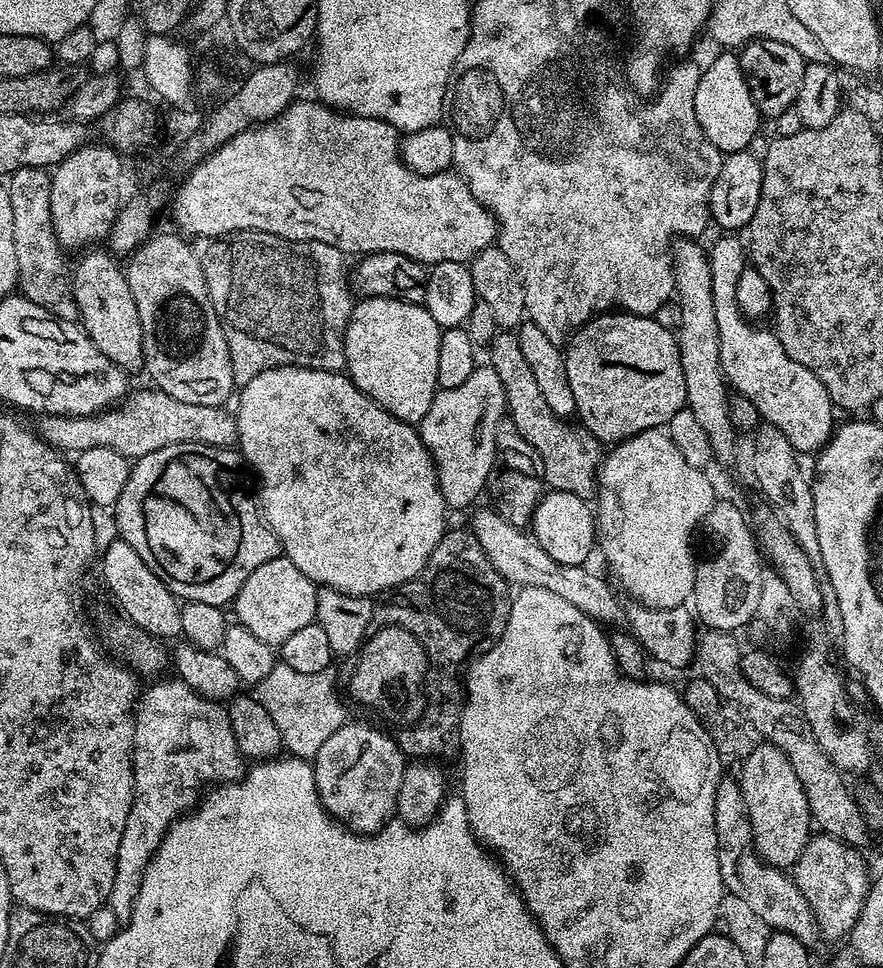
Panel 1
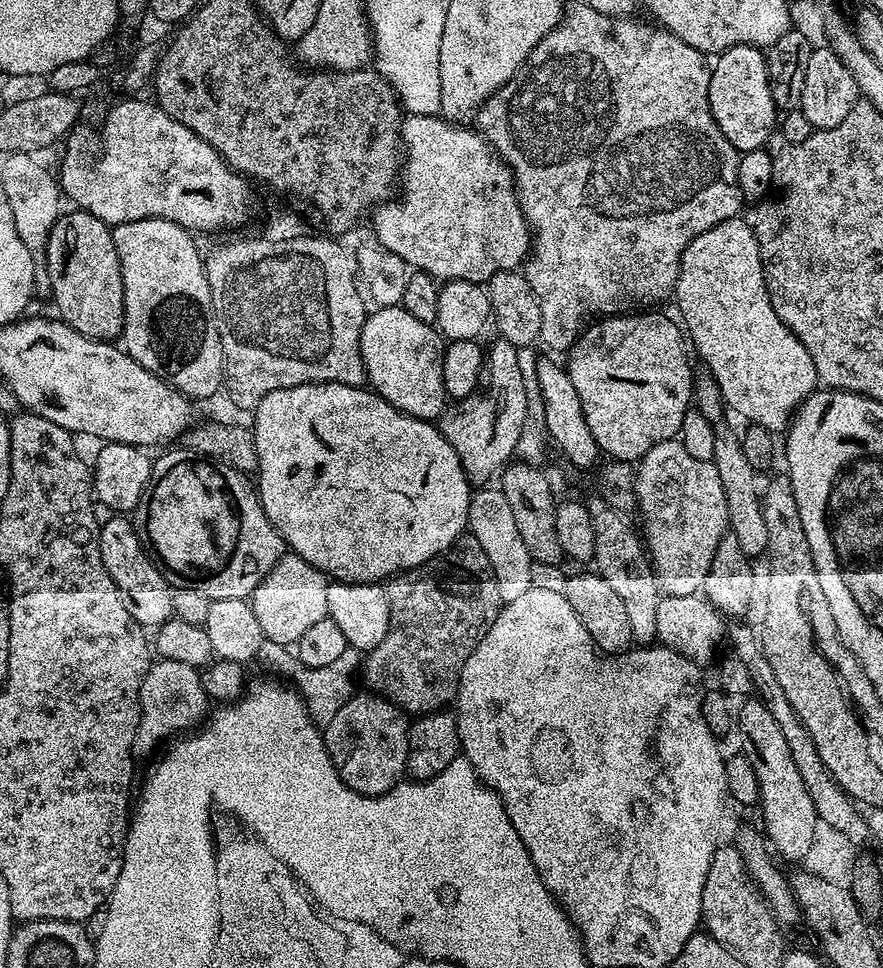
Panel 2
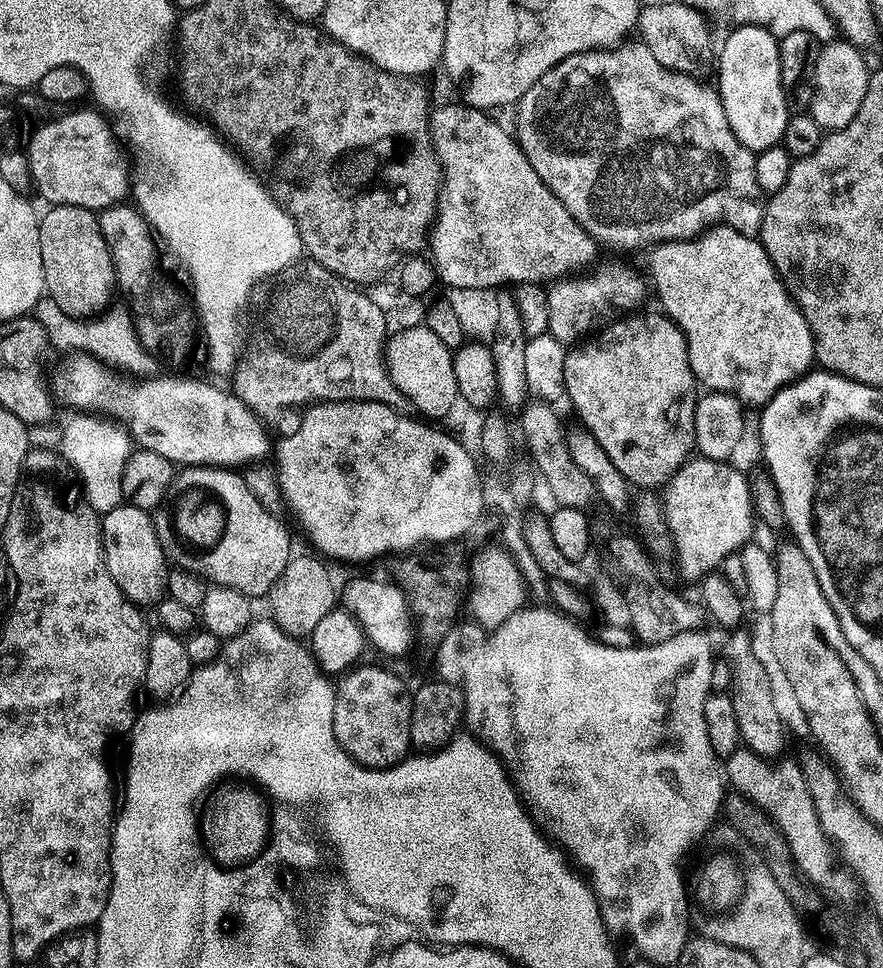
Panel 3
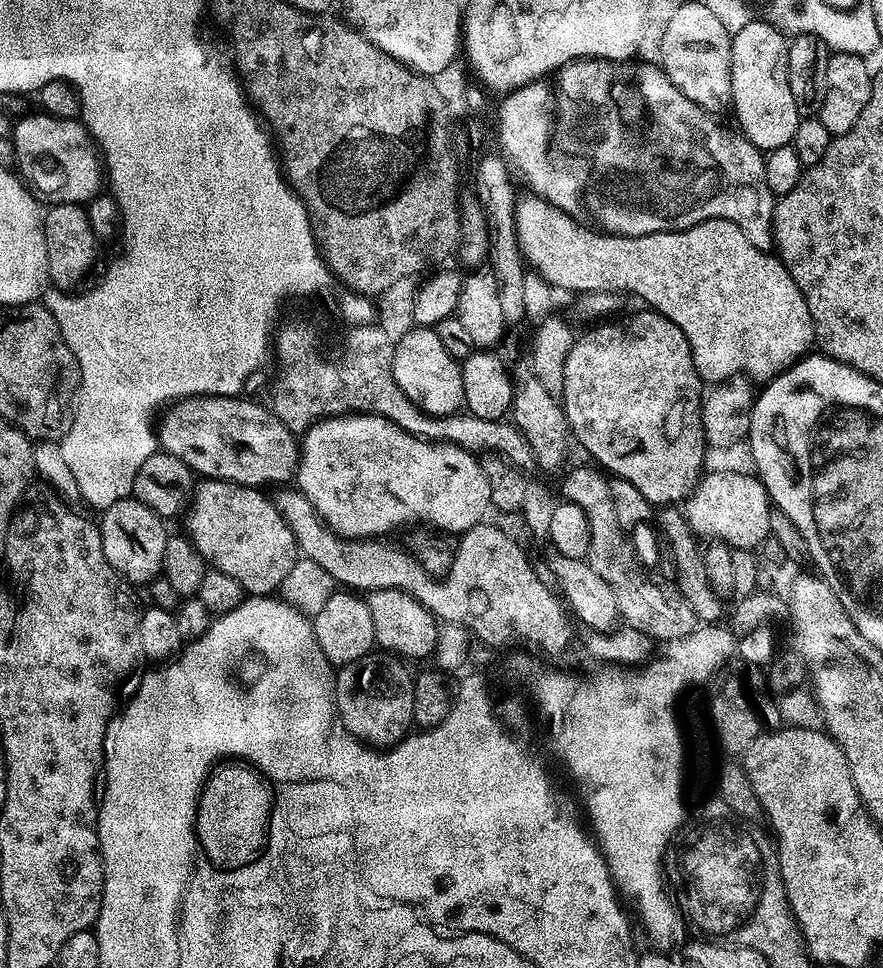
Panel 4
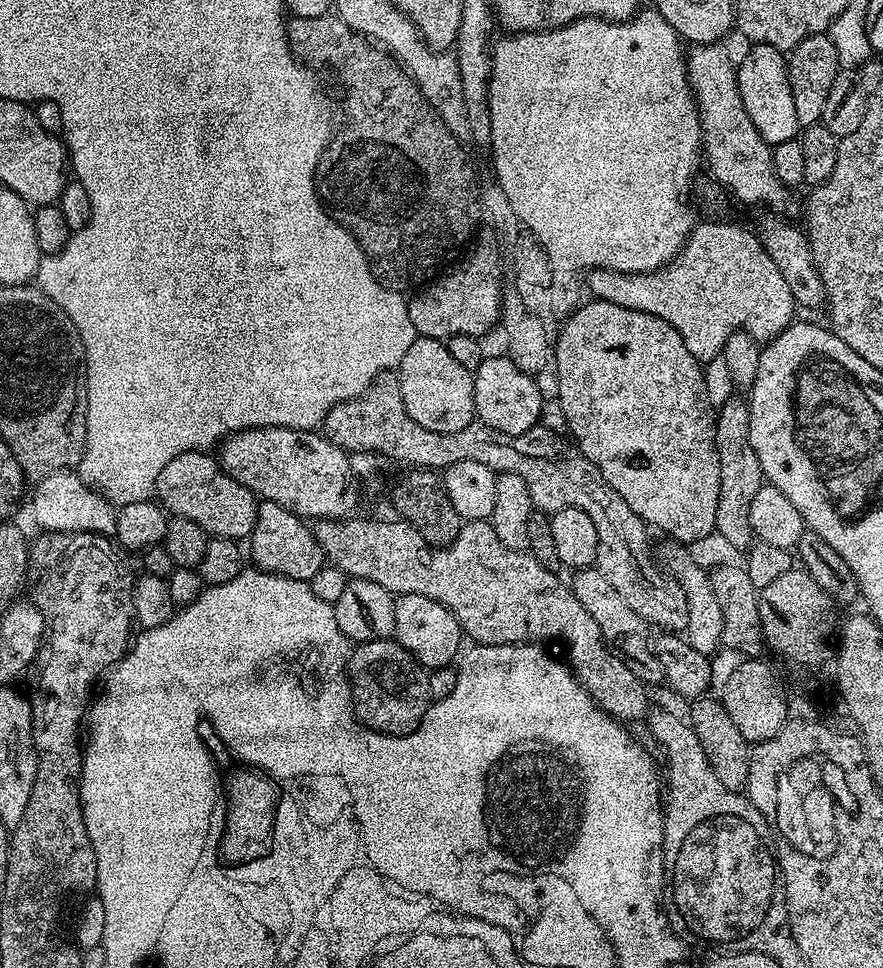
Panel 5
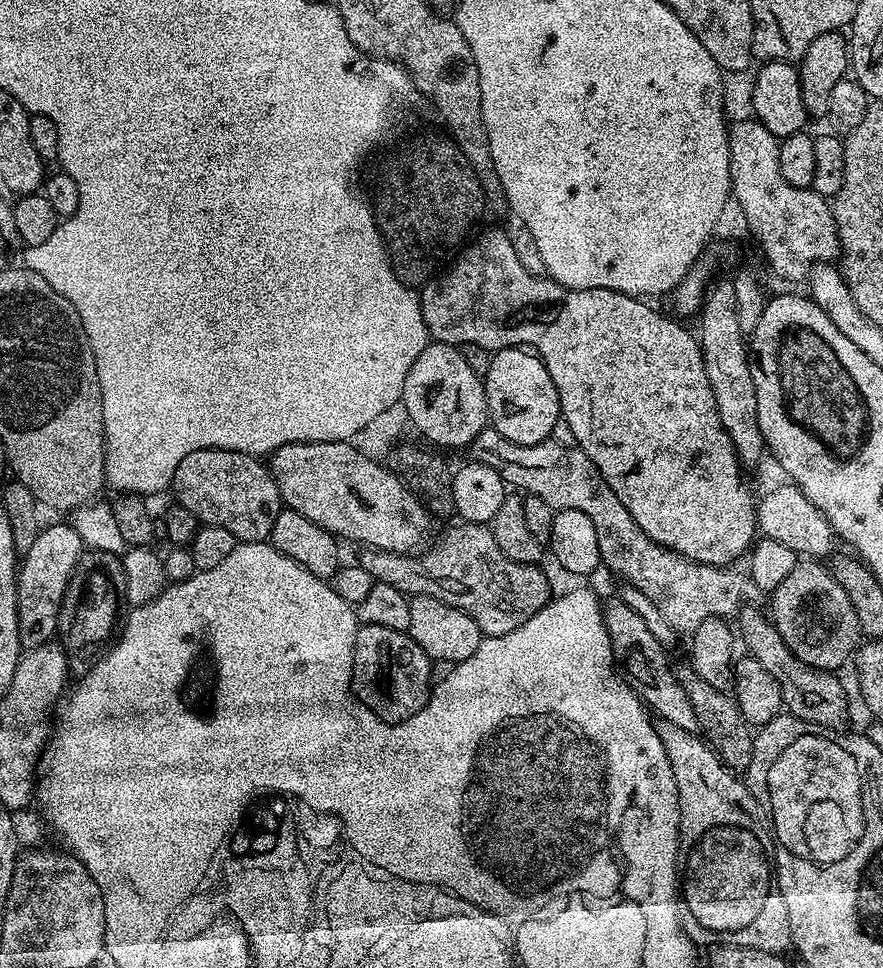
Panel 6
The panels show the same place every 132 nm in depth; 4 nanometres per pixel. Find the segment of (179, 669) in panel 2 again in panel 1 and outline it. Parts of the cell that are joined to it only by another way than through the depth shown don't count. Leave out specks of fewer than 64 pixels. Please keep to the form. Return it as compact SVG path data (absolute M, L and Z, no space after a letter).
M157 679L145 696L143 693L135 711L134 794L130 818L126 818L126 830L122 830L122 842L118 842L118 866L107 903L120 922L131 918L144 872L169 828L177 817L197 807L202 796L200 787L235 782L246 772L246 760L235 741L227 707L202 698L184 680L171 679Z

